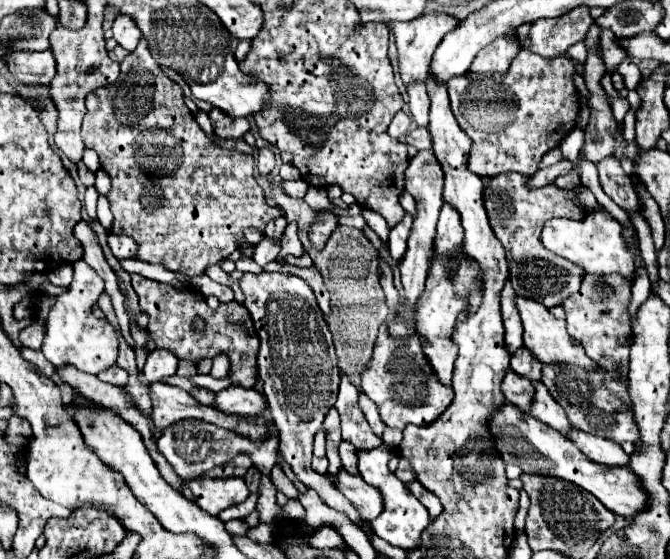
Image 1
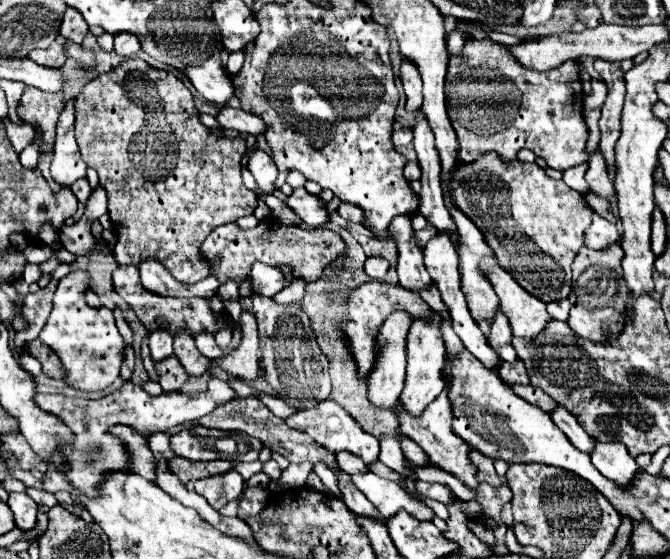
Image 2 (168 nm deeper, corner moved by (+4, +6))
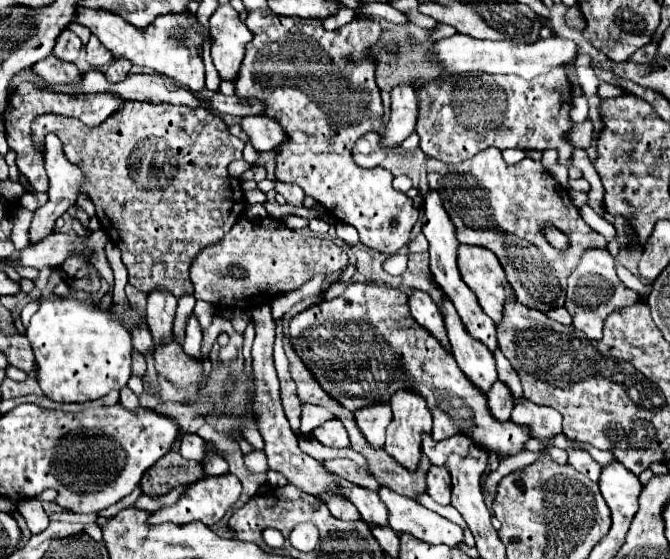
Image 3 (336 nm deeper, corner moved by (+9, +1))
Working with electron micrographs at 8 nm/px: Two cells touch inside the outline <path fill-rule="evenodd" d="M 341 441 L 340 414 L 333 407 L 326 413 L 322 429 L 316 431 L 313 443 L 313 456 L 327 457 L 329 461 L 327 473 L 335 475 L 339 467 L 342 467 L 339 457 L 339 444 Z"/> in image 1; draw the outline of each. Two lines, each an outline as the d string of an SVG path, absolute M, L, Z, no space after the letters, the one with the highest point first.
M335 407L330 408L324 417L322 429L325 431L325 457L329 461L327 473L335 475L339 467L342 467L339 457L339 444L342 441L341 437L341 421L340 414Z
M318 429L318 431L316 431L313 443L313 456L325 457L325 444L325 431L323 431L323 429Z

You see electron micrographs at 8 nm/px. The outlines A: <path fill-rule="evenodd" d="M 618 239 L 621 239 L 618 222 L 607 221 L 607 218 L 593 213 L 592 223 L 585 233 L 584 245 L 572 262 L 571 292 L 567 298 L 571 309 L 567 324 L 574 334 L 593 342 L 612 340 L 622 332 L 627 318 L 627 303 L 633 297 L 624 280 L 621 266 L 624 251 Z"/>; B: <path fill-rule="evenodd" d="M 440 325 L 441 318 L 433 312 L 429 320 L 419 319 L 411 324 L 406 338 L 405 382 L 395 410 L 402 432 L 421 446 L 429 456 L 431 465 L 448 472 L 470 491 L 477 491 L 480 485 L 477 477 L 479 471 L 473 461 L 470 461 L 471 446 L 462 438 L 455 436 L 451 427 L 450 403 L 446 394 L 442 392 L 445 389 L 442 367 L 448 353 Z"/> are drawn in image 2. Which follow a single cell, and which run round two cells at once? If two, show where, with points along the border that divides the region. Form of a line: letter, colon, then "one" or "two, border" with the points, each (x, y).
A: two, border (617, 243), (611, 243), (600, 249), (583, 245)
B: two, border (442, 392), (418, 416), (410, 416), (398, 404)

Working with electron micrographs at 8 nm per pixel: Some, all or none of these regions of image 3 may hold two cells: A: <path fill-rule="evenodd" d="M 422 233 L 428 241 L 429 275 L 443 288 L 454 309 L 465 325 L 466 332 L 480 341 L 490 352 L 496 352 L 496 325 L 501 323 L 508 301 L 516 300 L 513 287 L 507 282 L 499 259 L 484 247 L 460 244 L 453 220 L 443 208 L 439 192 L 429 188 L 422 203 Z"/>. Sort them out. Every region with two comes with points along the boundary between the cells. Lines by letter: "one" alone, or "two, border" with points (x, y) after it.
A: two, border (460, 244), (456, 250), (456, 265), (460, 277), (476, 297), (480, 308), (496, 324)

